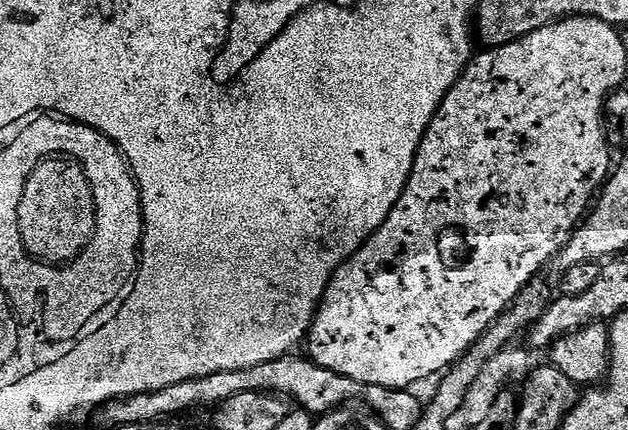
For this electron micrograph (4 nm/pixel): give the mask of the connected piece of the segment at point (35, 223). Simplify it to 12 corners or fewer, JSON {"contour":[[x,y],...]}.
{"contour":[[42,161],[19,218],[38,261],[65,264],[97,226],[81,163]]}

